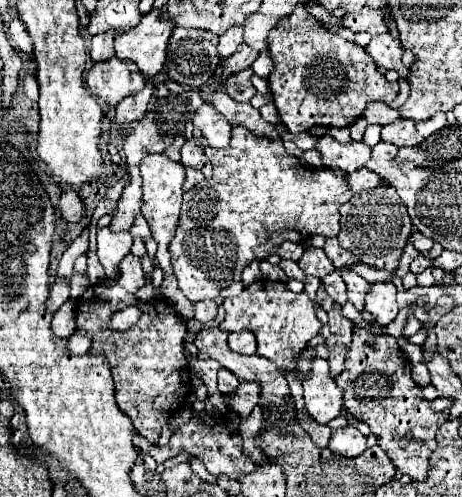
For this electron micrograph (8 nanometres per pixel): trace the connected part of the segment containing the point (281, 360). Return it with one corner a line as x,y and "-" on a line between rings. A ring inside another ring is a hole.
260,279
242,291
242,295
224,299
226,319
220,329
252,331
258,339
256,355
276,363
280,371
294,371
296,357
308,347
308,341
320,333
322,323
316,319
314,301
306,293
292,293
284,283

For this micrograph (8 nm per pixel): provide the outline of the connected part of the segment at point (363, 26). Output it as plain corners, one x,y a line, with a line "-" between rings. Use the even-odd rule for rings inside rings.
360,9
356,13
348,13
344,17
344,27
346,29
352,29
354,33
370,33
370,35
382,35
388,31
388,21
386,17
382,15
382,11
378,9

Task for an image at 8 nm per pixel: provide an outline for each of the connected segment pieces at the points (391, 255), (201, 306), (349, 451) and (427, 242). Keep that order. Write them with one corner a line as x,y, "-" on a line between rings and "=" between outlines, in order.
380,185
376,189
352,195
352,199
340,207
340,225
342,229
338,241
344,249
352,251
366,265
396,271
404,247
410,239
412,223
394,187
=
202,299
196,303
196,317
194,319
202,321
202,323
210,323
210,321
214,321
216,313
218,313
216,301
214,299
=
352,425
334,429
330,443
328,443
332,453
338,453
342,457
358,457
366,449
366,437
=
412,233
412,243
414,243
414,247
420,251
420,253
424,253
424,251
428,251
428,249
432,249
432,245
434,245
434,241
432,239
428,239
428,237
424,237
422,233

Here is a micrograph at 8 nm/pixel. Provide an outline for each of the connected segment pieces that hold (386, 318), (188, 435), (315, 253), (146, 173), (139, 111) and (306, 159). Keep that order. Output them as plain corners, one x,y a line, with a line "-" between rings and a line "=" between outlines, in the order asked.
370,283
364,309
372,313
380,325
392,323
400,311
396,303
396,285
394,283
=
207,412
193,413
189,423
184,423
168,441
168,445
151,444
145,438
140,438
137,445
140,451
144,454
150,454
158,463
164,463
170,457
176,457
178,453
190,453
198,459
202,459
202,463
206,465
206,469
214,475
228,475
230,479
238,479
246,473
252,473
258,463
250,461
244,455
242,449
242,439
228,439
228,431
226,431
226,423
215,423
216,419
=
308,249
302,259
300,259
300,269
306,273
306,275
314,275
314,277
324,277
328,273
334,271
334,265
330,263
330,259
326,257
326,253
322,249
=
146,155
142,165
140,165
142,181
144,181
144,199
142,199
142,209
140,213
148,221
152,229
152,237
158,241
158,253
156,259
160,261
160,267
164,273
172,273
172,263
170,263
170,251
168,245
174,237
174,231
178,227
178,215
180,215
180,203
182,203
182,183
184,183
184,167
182,163
170,161
166,155
=
148,77
146,79
146,87
130,97
124,97
118,105
116,105
116,123
118,123
118,129
126,129
128,123
132,121
138,121
142,119
142,115
146,113
146,107
148,107
148,101
154,93
154,81
=
310,149
310,151
304,151
300,159
302,159
302,163
304,163
306,167
310,167
310,169
316,169
316,167
322,167
322,159
318,157
318,151
316,151
316,149

